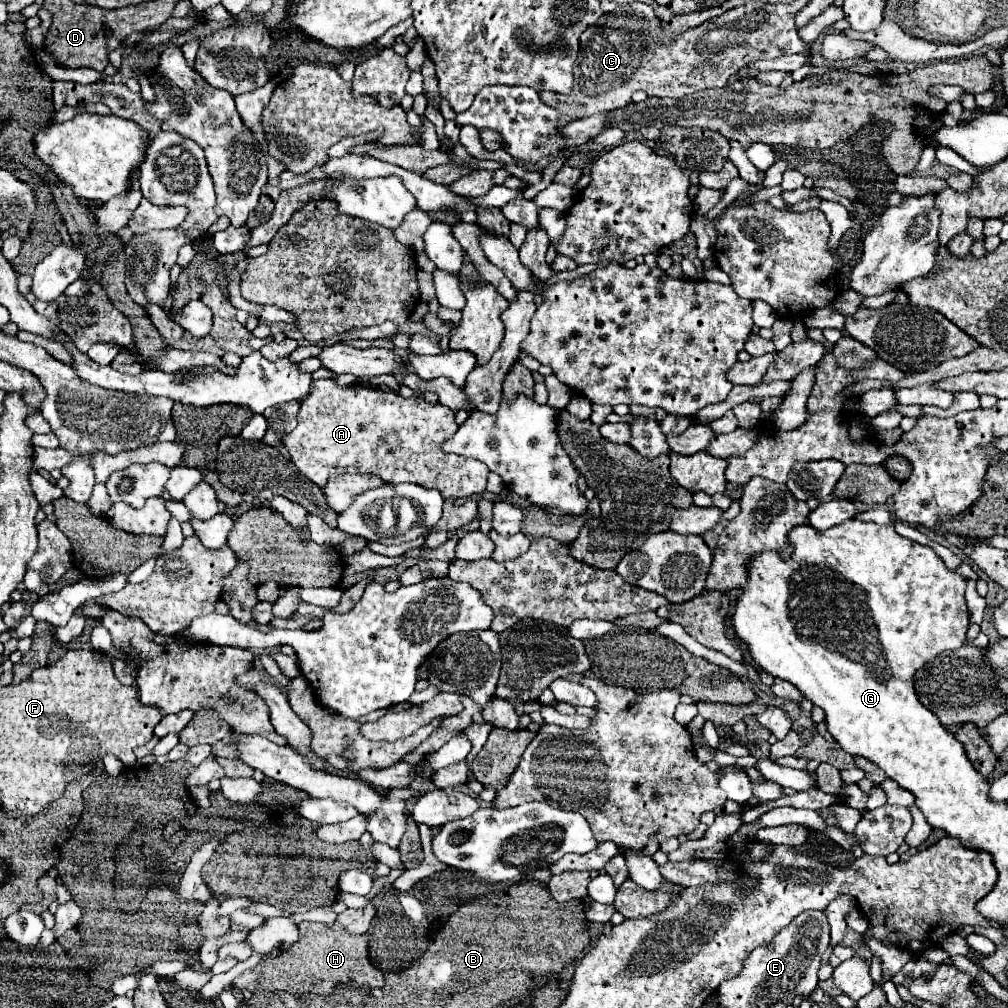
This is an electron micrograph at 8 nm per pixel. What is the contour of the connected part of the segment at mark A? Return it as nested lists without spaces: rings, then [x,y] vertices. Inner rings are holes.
[[[314,380],[310,394],[300,404],[298,426],[284,438],[284,446],[300,474],[320,488],[332,476],[374,472],[390,484],[414,482],[438,488],[448,500],[484,492],[490,472],[478,460],[446,454],[440,448],[456,430],[454,410],[442,404],[428,404],[424,398],[402,398],[396,392],[370,386],[341,387],[334,380]]]

